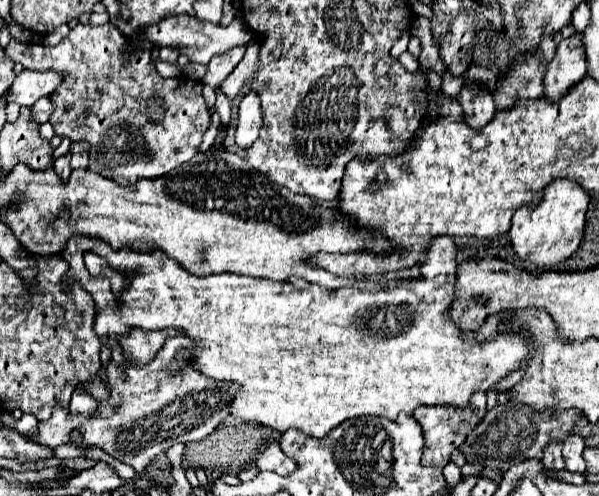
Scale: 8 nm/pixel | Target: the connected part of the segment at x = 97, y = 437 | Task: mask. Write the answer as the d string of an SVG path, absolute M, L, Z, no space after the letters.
M185 334L167 338L159 354L143 368L123 368L123 364L109 362L107 376L111 400L99 402L95 416L91 414L71 418L67 408L57 406L47 422L39 422L35 442L57 448L61 444L71 444L71 432L81 430L83 444L105 450L113 458L133 466L139 474L157 454L169 450L173 444L197 442L209 436L221 422L229 420L231 398L235 392L239 392L239 386L205 378L205 374L199 374L191 362L187 362L183 370L169 374L169 364L175 360L175 354L179 354L179 350L195 350L195 342L191 342L191 338Z

